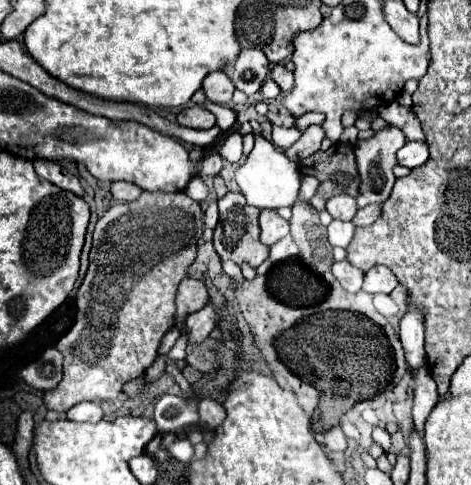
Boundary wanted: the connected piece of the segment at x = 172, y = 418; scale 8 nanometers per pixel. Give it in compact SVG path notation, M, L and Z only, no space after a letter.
M163 394L155 404L155 422L159 424L159 432L165 430L163 434L197 424L199 422L199 398L189 400L185 396Z

